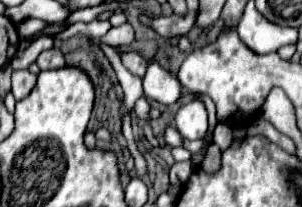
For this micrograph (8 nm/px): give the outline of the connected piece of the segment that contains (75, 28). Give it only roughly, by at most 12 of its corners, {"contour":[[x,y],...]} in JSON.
{"contour":[[109,21],[78,22],[56,34],[55,40],[74,35],[98,41],[112,27]]}

